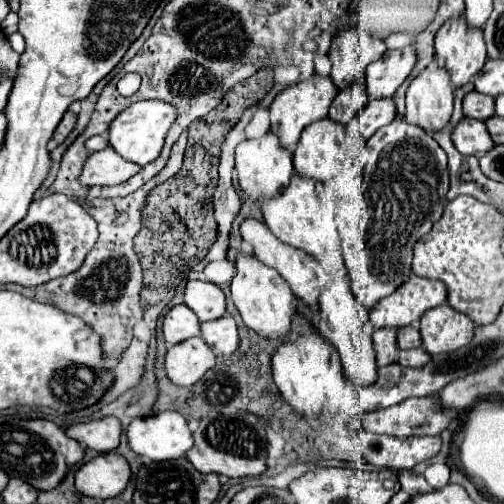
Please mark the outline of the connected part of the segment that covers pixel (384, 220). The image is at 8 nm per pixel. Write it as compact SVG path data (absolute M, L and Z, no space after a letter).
M400 117L370 137L360 153L358 165L364 173L360 203L338 231L354 297L358 305L370 313L380 299L392 295L410 279L412 249L440 219L448 203L448 169L446 153L438 147L434 137L404 123Z

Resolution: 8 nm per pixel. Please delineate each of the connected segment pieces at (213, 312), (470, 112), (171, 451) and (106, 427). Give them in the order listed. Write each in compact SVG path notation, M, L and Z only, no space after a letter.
M188 281L184 303L200 321L220 319L226 313L226 295L218 285L208 281Z
M478 91L468 93L464 97L464 115L472 119L480 119L480 121L490 119L494 115L494 99Z
M162 411L148 419L134 419L126 435L132 451L152 461L180 459L194 445L188 423L178 411Z
M104 417L98 421L72 425L66 433L84 447L90 447L98 453L110 453L120 445L122 425L116 417Z

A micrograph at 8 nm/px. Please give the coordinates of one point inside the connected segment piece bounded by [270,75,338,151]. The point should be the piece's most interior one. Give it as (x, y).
(295, 108)

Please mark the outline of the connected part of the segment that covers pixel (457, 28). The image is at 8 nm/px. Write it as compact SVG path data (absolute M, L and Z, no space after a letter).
M464 17L450 19L436 33L436 63L450 73L452 85L464 87L486 63L486 47L480 31L468 31Z

